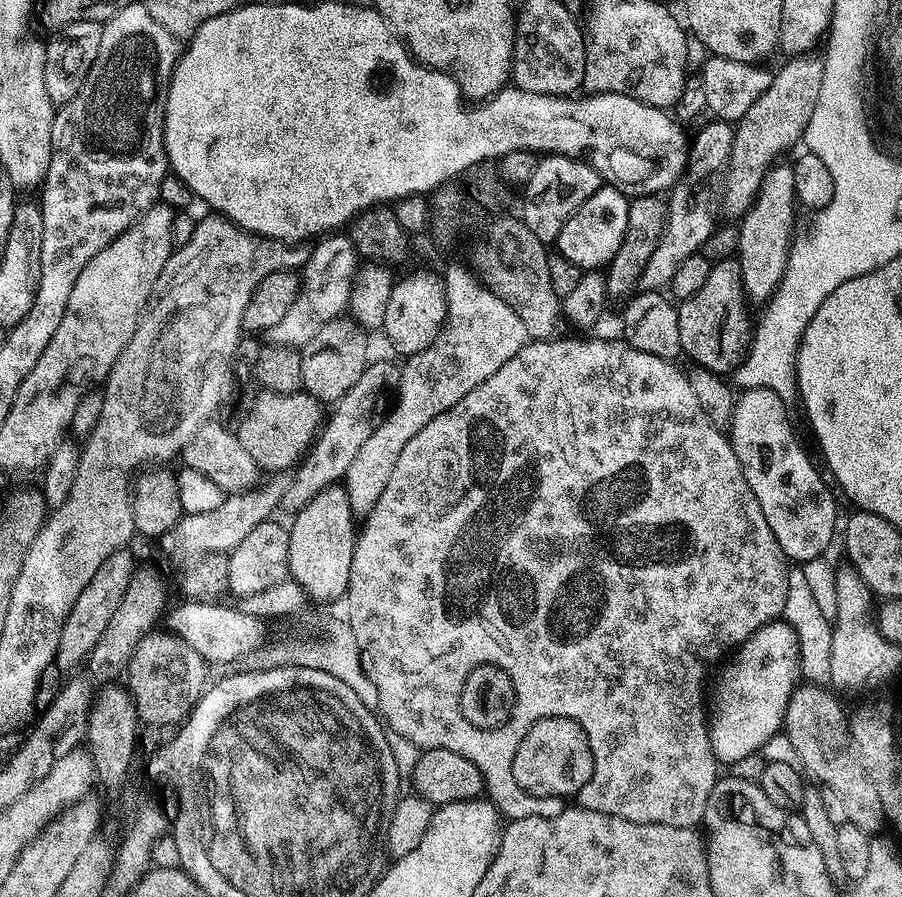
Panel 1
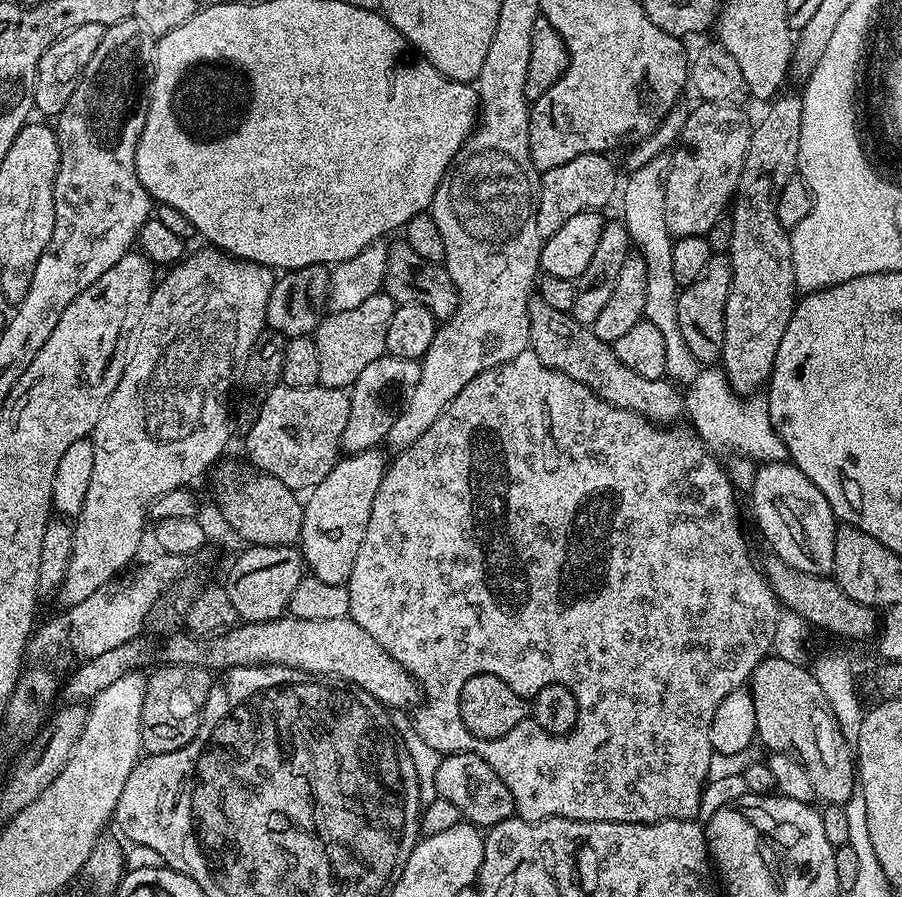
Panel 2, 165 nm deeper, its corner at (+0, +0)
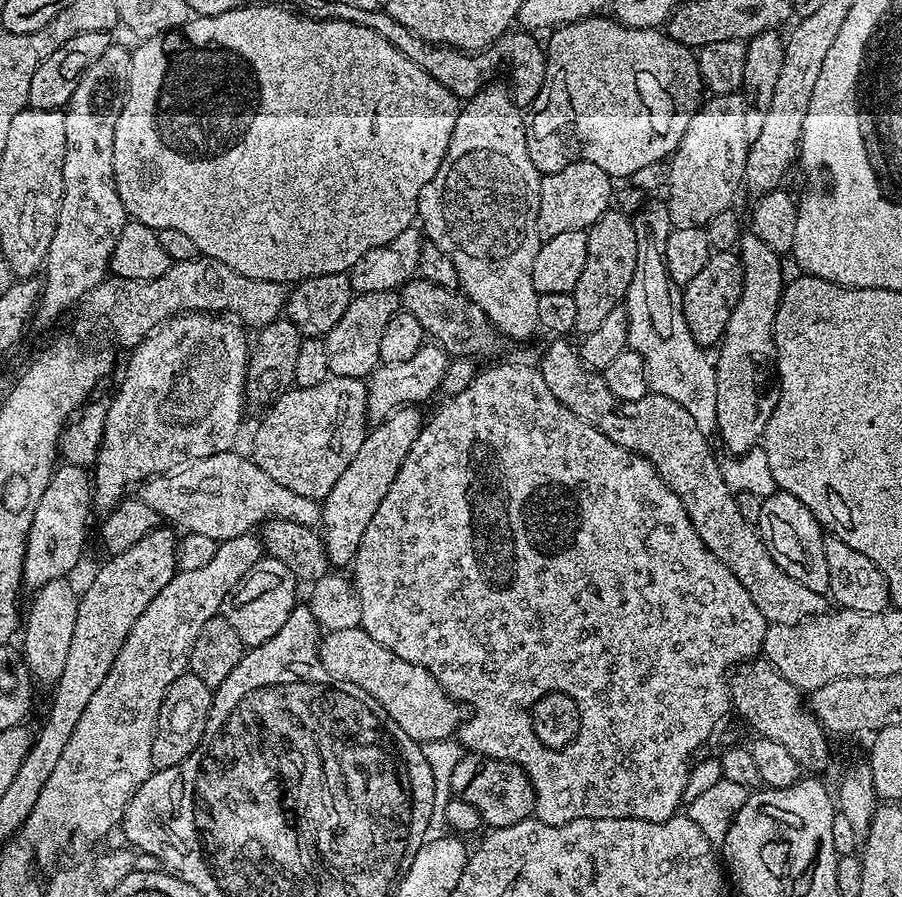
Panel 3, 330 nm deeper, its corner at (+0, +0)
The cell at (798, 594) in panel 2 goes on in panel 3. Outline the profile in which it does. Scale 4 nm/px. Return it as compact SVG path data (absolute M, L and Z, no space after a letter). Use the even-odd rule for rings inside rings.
M556 338L553 341L538 363L538 371L546 386L550 386L554 398L581 416L587 424L609 436L615 444L645 456L655 466L657 474L684 504L698 538L702 538L704 545L730 569L738 582L742 582L746 594L750 594L754 606L762 610L769 624L801 624L803 620L829 611L829 597L787 576L782 566L774 562L759 531L742 520L734 492L723 480L721 461L716 461L715 454L708 449L709 437L694 426L694 418L690 418L678 402L649 394L619 404L616 395L608 388L607 379L586 365L579 351L567 344L567 339Z

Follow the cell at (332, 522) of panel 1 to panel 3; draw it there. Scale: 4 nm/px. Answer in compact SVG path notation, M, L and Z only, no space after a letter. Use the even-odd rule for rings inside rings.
M402 406L393 416L377 423L376 429L367 433L367 443L353 458L346 474L336 483L334 490L324 497L322 524L328 529L323 530L322 537L328 559L333 565L351 565L355 561L362 538L369 535L380 507L384 505L386 494L392 489L405 464L409 463L410 450L426 423L425 417L420 417L420 410L416 406Z

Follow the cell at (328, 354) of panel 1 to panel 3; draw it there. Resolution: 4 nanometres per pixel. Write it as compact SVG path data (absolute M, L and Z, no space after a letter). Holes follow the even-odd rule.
M395 291L362 292L353 295L352 302L346 308L346 314L342 314L338 326L326 333L331 375L346 378L371 377L381 363L380 351L386 324L401 311L401 308L401 300Z

